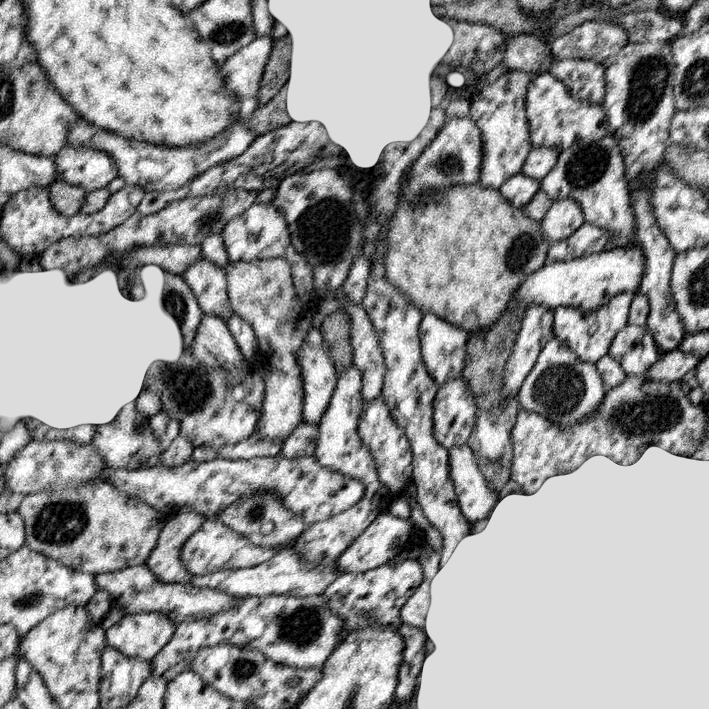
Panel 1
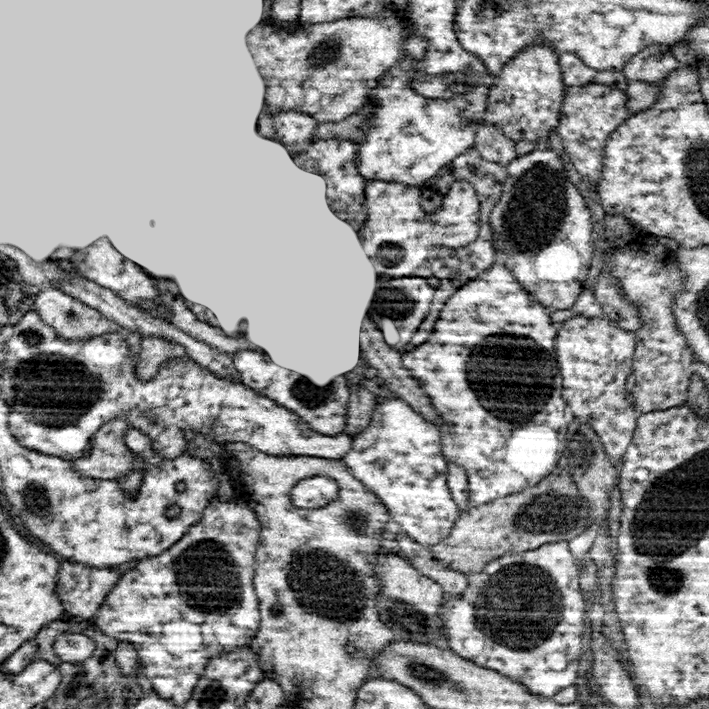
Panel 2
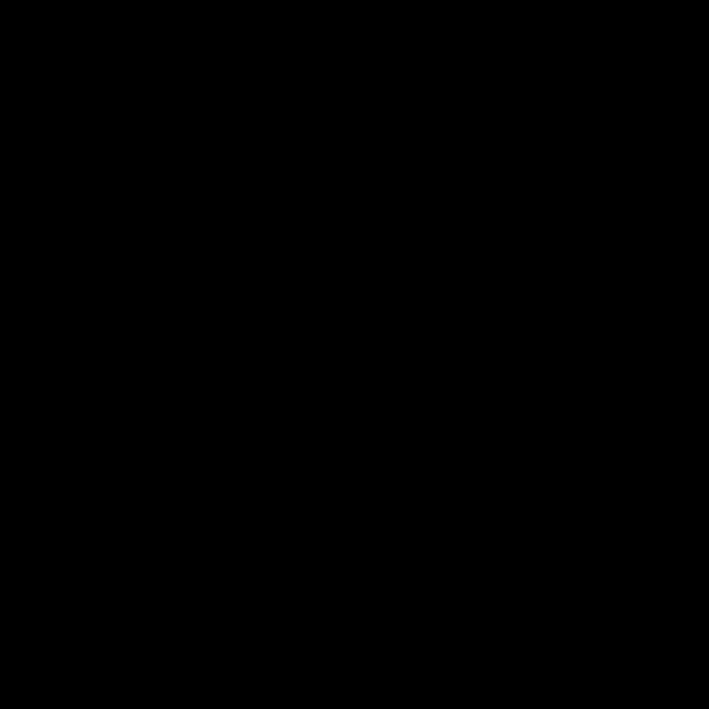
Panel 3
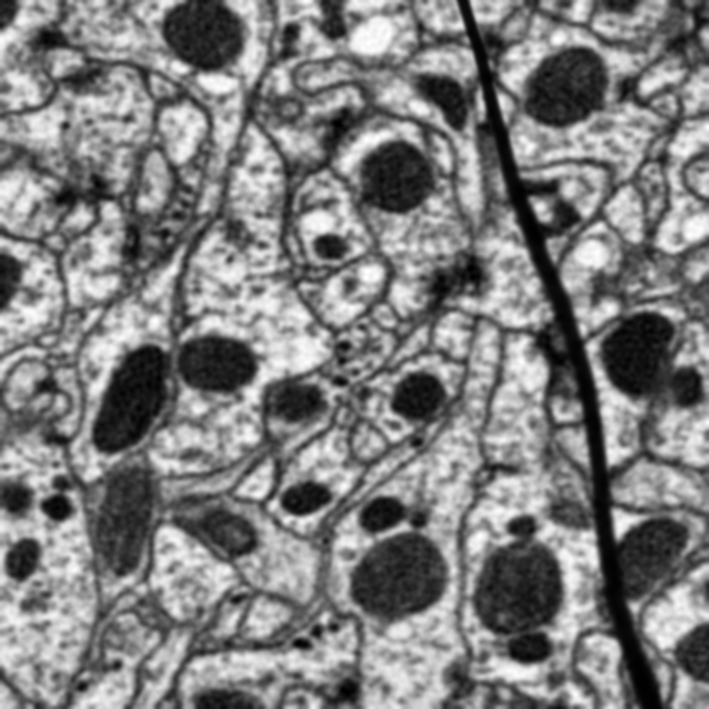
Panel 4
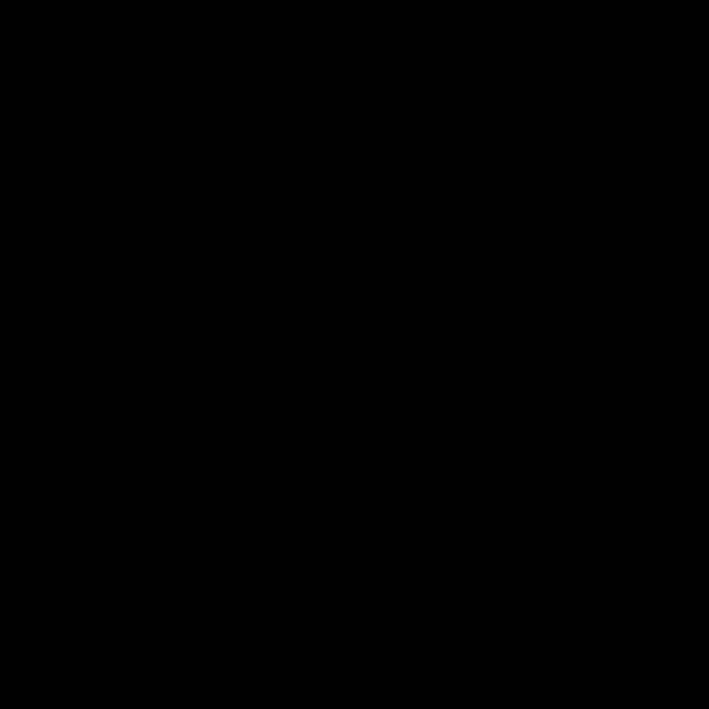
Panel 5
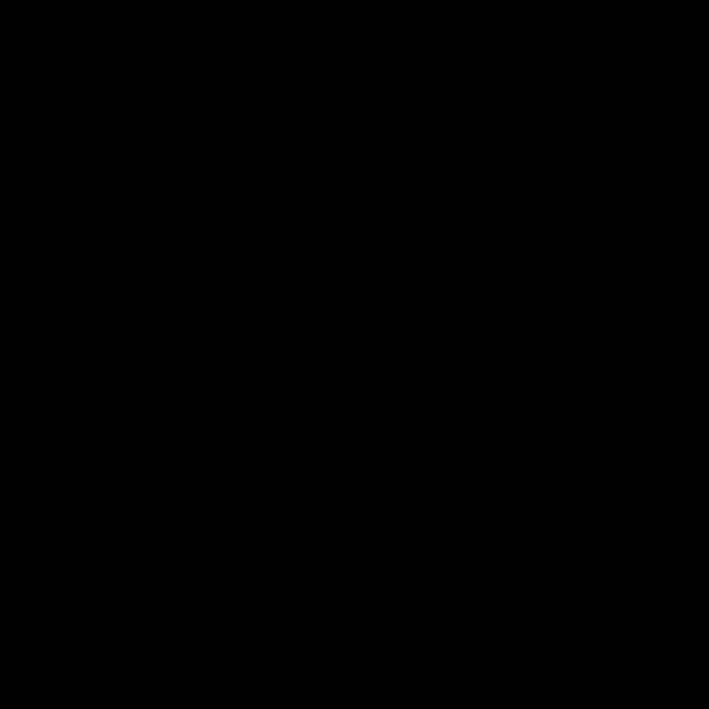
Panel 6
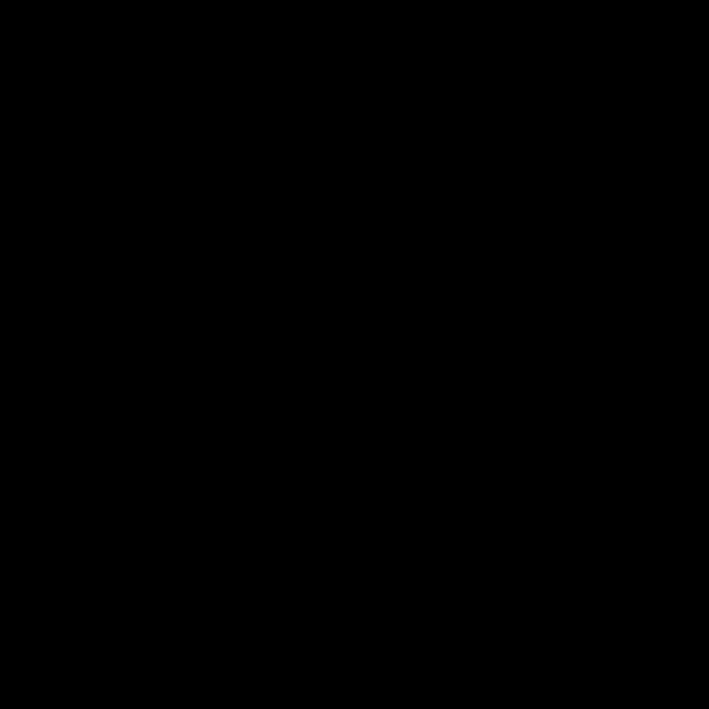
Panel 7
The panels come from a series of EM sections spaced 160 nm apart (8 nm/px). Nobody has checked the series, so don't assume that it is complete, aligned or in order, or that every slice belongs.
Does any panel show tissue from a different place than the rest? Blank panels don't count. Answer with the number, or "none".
1

